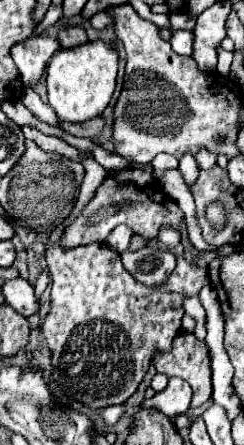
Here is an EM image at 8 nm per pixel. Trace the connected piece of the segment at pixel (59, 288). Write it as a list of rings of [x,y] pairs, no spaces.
[[[92,156],[82,158],[82,166],[86,170],[86,176],[80,186],[80,196],[76,202],[76,208],[72,216],[52,232],[48,244],[46,244],[46,262],[48,262],[48,274],[52,280],[52,292],[50,292],[50,312],[42,324],[42,336],[52,352],[52,382],[58,382],[58,388],[64,396],[74,398],[88,406],[90,410],[98,410],[104,406],[124,404],[142,382],[148,362],[152,360],[154,350],[166,352],[172,346],[174,336],[180,330],[182,320],[182,296],[194,296],[200,292],[204,284],[208,284],[208,272],[204,268],[194,268],[186,264],[182,256],[178,256],[178,266],[168,278],[168,282],[162,288],[148,288],[144,284],[138,284],[122,266],[120,254],[110,250],[106,244],[88,244],[88,246],[76,246],[70,250],[62,250],[58,240],[62,236],[62,228],[72,222],[78,212],[86,206],[86,202],[96,192],[98,184],[108,176],[106,168],[100,166]]]

